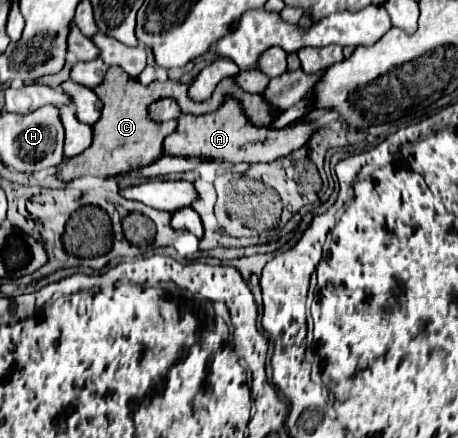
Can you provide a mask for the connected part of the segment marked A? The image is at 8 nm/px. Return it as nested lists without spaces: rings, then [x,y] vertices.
[[[227,100],[219,110],[195,116],[195,114],[181,114],[177,118],[179,126],[177,130],[165,138],[163,142],[163,154],[165,156],[183,156],[183,158],[205,158],[205,160],[217,160],[217,162],[275,162],[293,150],[301,148],[309,136],[317,130],[315,126],[307,124],[291,124],[281,130],[273,128],[259,128],[253,126],[237,100]]]

